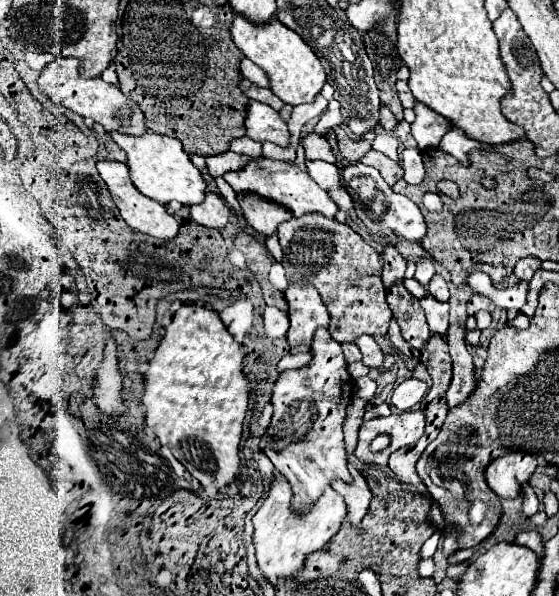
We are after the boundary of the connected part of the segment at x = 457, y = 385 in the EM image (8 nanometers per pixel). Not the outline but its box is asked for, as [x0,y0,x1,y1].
[447,324,475,408]

